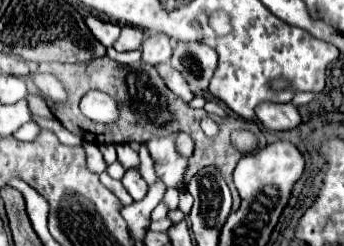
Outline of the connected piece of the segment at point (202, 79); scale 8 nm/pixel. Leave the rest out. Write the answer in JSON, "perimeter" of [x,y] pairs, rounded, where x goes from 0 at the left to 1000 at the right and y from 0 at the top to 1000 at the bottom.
{"perimeter":[[[515,171],[497,268],[520,285],[549,333],[555,366],[602,366],[608,325],[631,276],[631,211],[584,171]]]}

